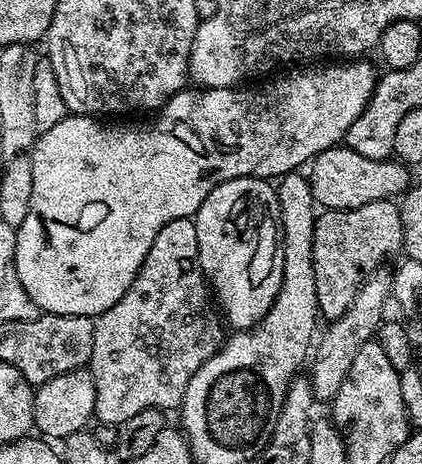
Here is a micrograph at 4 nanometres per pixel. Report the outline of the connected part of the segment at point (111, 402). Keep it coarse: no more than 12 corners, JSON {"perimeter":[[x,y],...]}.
{"perimeter":[[193,218],[94,323],[94,418],[181,407],[224,341]]}

